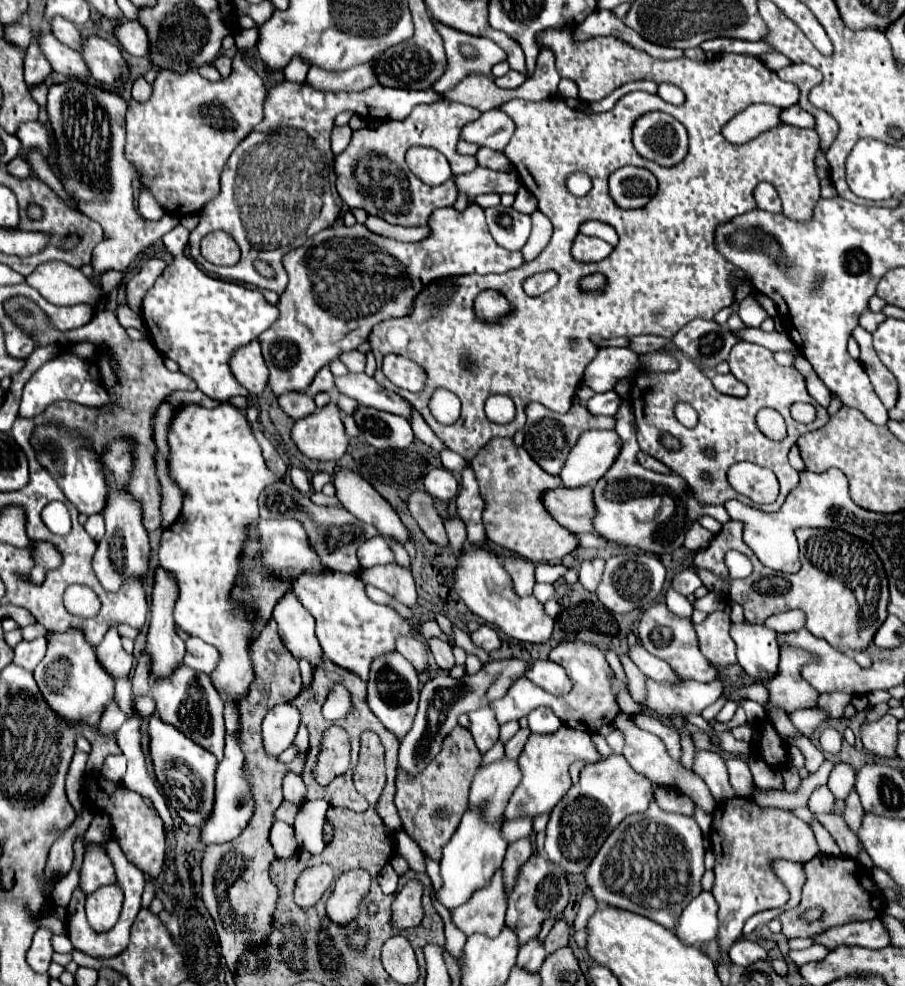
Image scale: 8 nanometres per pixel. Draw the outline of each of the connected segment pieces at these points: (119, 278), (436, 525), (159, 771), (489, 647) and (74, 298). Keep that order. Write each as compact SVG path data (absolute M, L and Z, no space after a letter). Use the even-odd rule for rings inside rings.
M110 270L110 272L106 272L106 274L102 276L102 288L104 288L104 292L118 288L122 282L124 282L124 274L120 274L120 272L116 272L116 270Z
M412 492L406 498L406 506L410 510L410 514L416 518L416 522L420 524L420 528L424 530L424 534L438 546L448 546L448 536L446 536L446 528L442 522L442 516L436 508L436 500L428 494L428 492Z
M156 714L148 718L148 734L150 734L150 756L154 764L154 774L160 786L164 788L170 806L190 826L202 826L214 802L214 770L216 770L214 754L204 750L196 742L190 742L190 738L186 738L172 724L162 722L162 718ZM188 798L190 798L190 806L186 802Z
M482 624L476 632L472 632L470 638L472 638L472 642L474 642L478 648L482 648L482 650L486 650L486 652L494 652L494 650L500 648L500 638L498 638L498 634L496 634L490 626L486 626L486 624Z
M60 260L40 264L26 276L26 284L36 288L52 304L70 306L84 302L94 304L96 310L104 308L104 292L94 288L78 268Z

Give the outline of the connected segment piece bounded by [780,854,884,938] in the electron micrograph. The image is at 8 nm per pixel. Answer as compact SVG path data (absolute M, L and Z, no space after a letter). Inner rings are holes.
M818 854L816 858L812 858L810 862L804 864L804 874L806 874L806 882L802 888L800 906L780 914L782 934L786 938L814 938L834 926L842 926L842 924L856 922L856 920L872 920L882 914L882 908L884 908L882 892L870 878L870 872L864 870L856 860L846 858L846 856L832 858L826 854ZM812 906L822 906L826 916L822 922L806 924L800 920L800 914Z

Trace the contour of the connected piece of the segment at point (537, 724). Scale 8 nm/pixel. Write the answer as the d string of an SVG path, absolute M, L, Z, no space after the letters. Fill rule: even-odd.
M546 708L534 710L534 714L528 716L528 724L534 734L554 734L562 726L560 718L554 716L554 712L546 710Z

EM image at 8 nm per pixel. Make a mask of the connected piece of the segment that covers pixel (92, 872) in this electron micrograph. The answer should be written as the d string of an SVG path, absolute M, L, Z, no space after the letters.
M88 844L84 852L84 862L80 868L80 882L78 888L88 896L96 892L100 886L118 884L116 870L106 854L106 848L100 844Z

